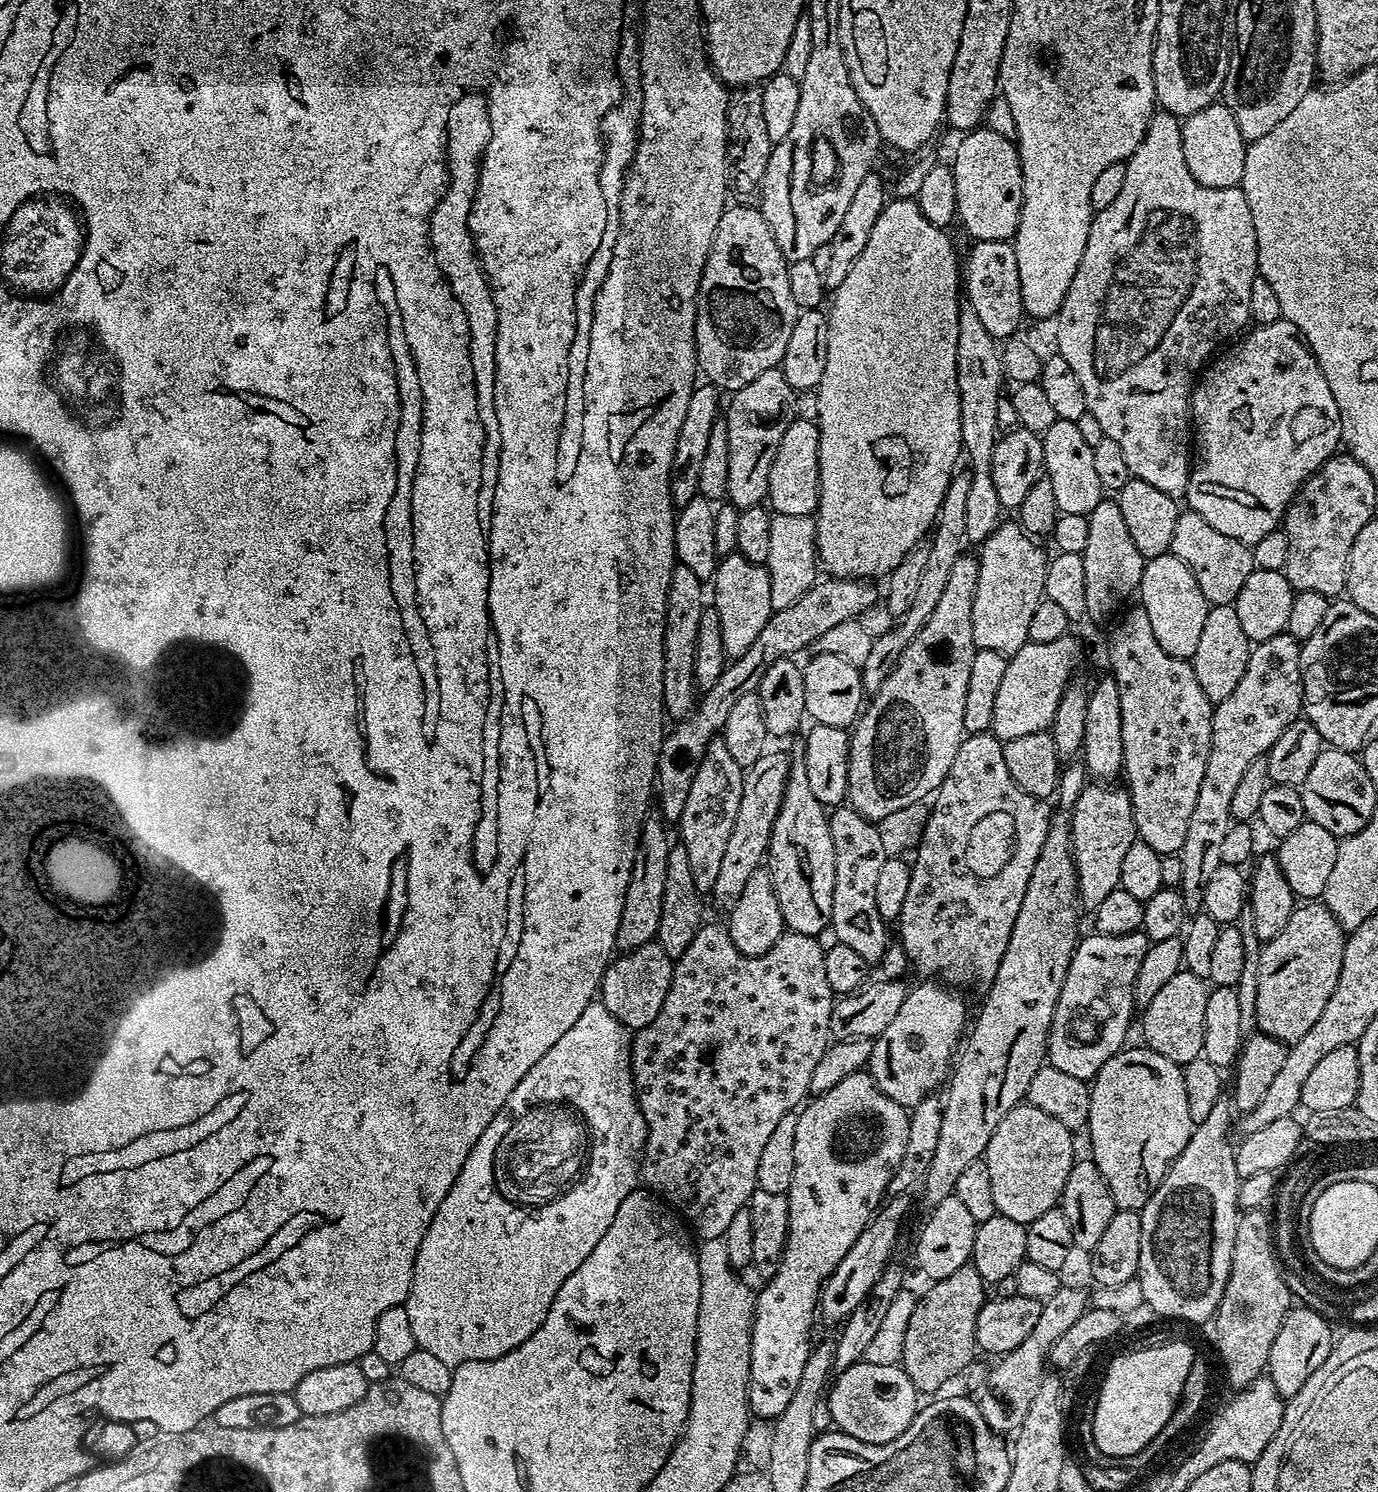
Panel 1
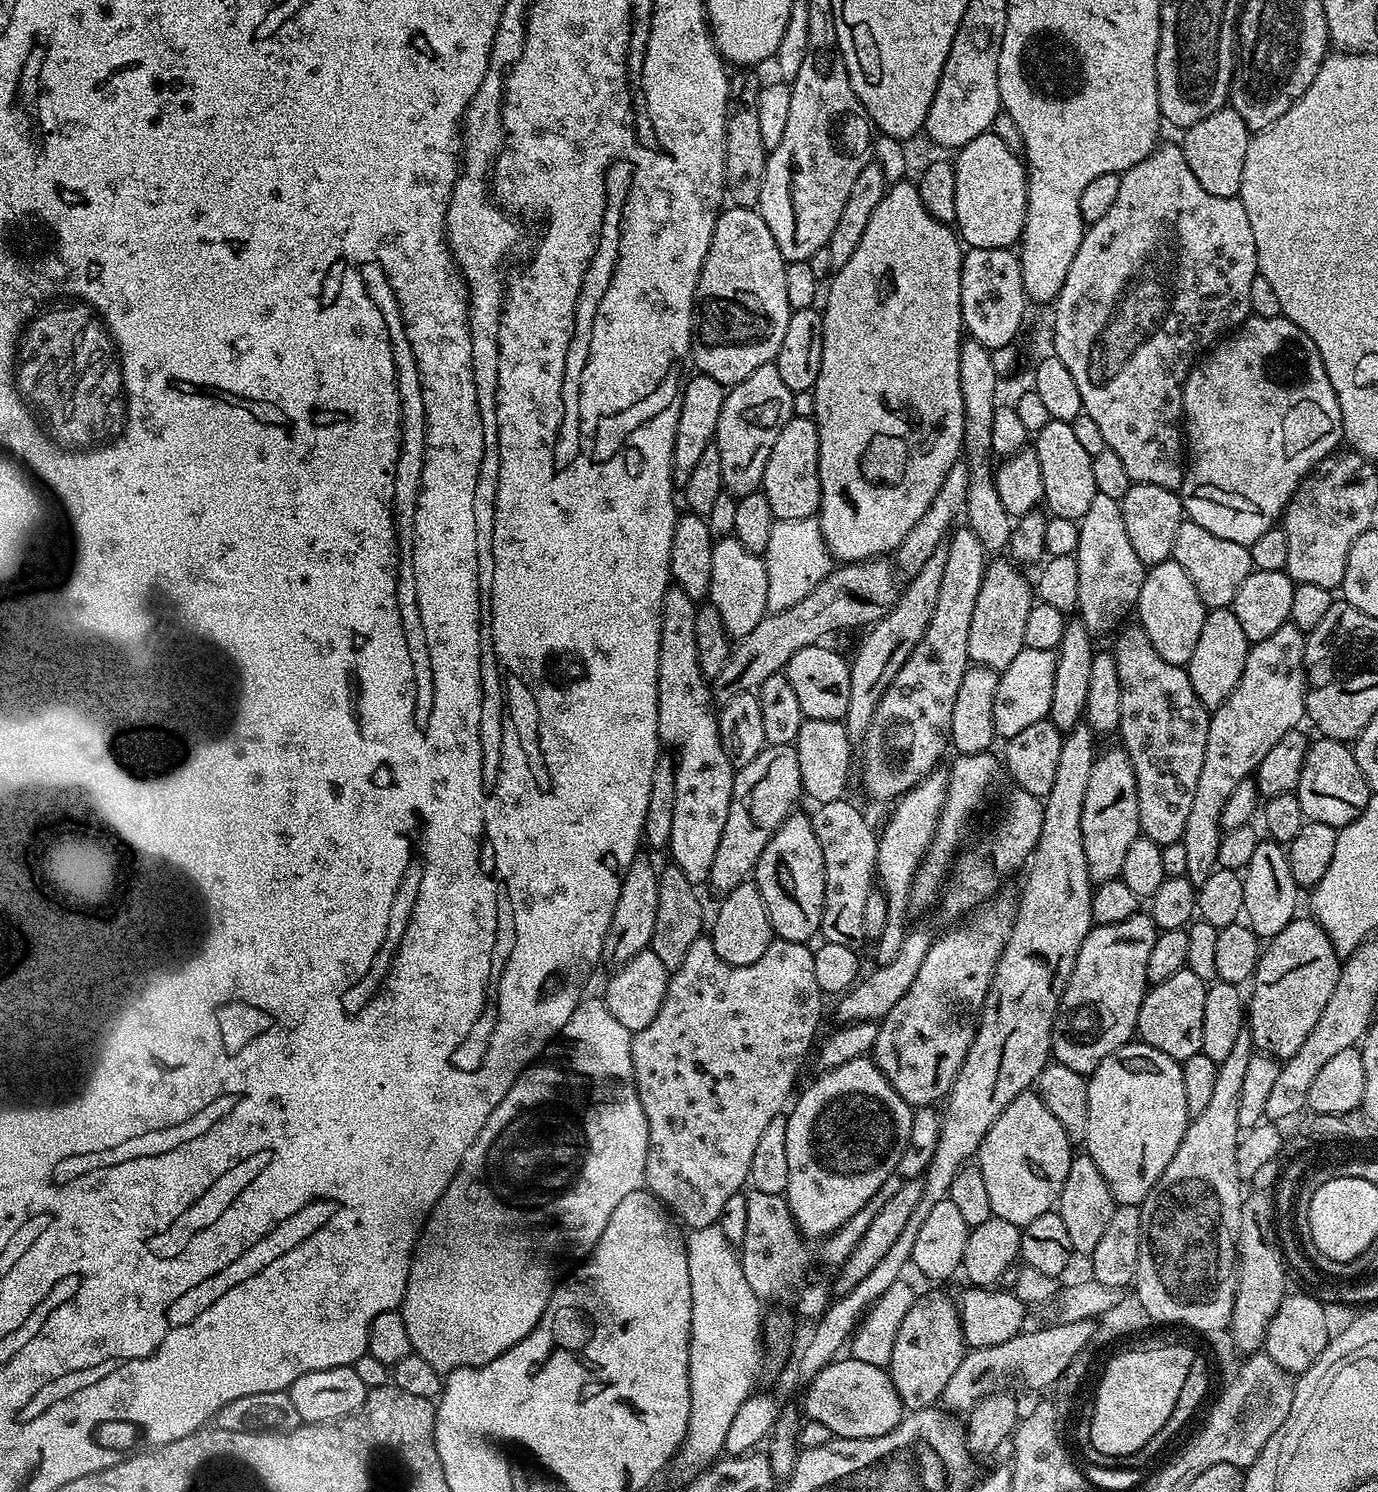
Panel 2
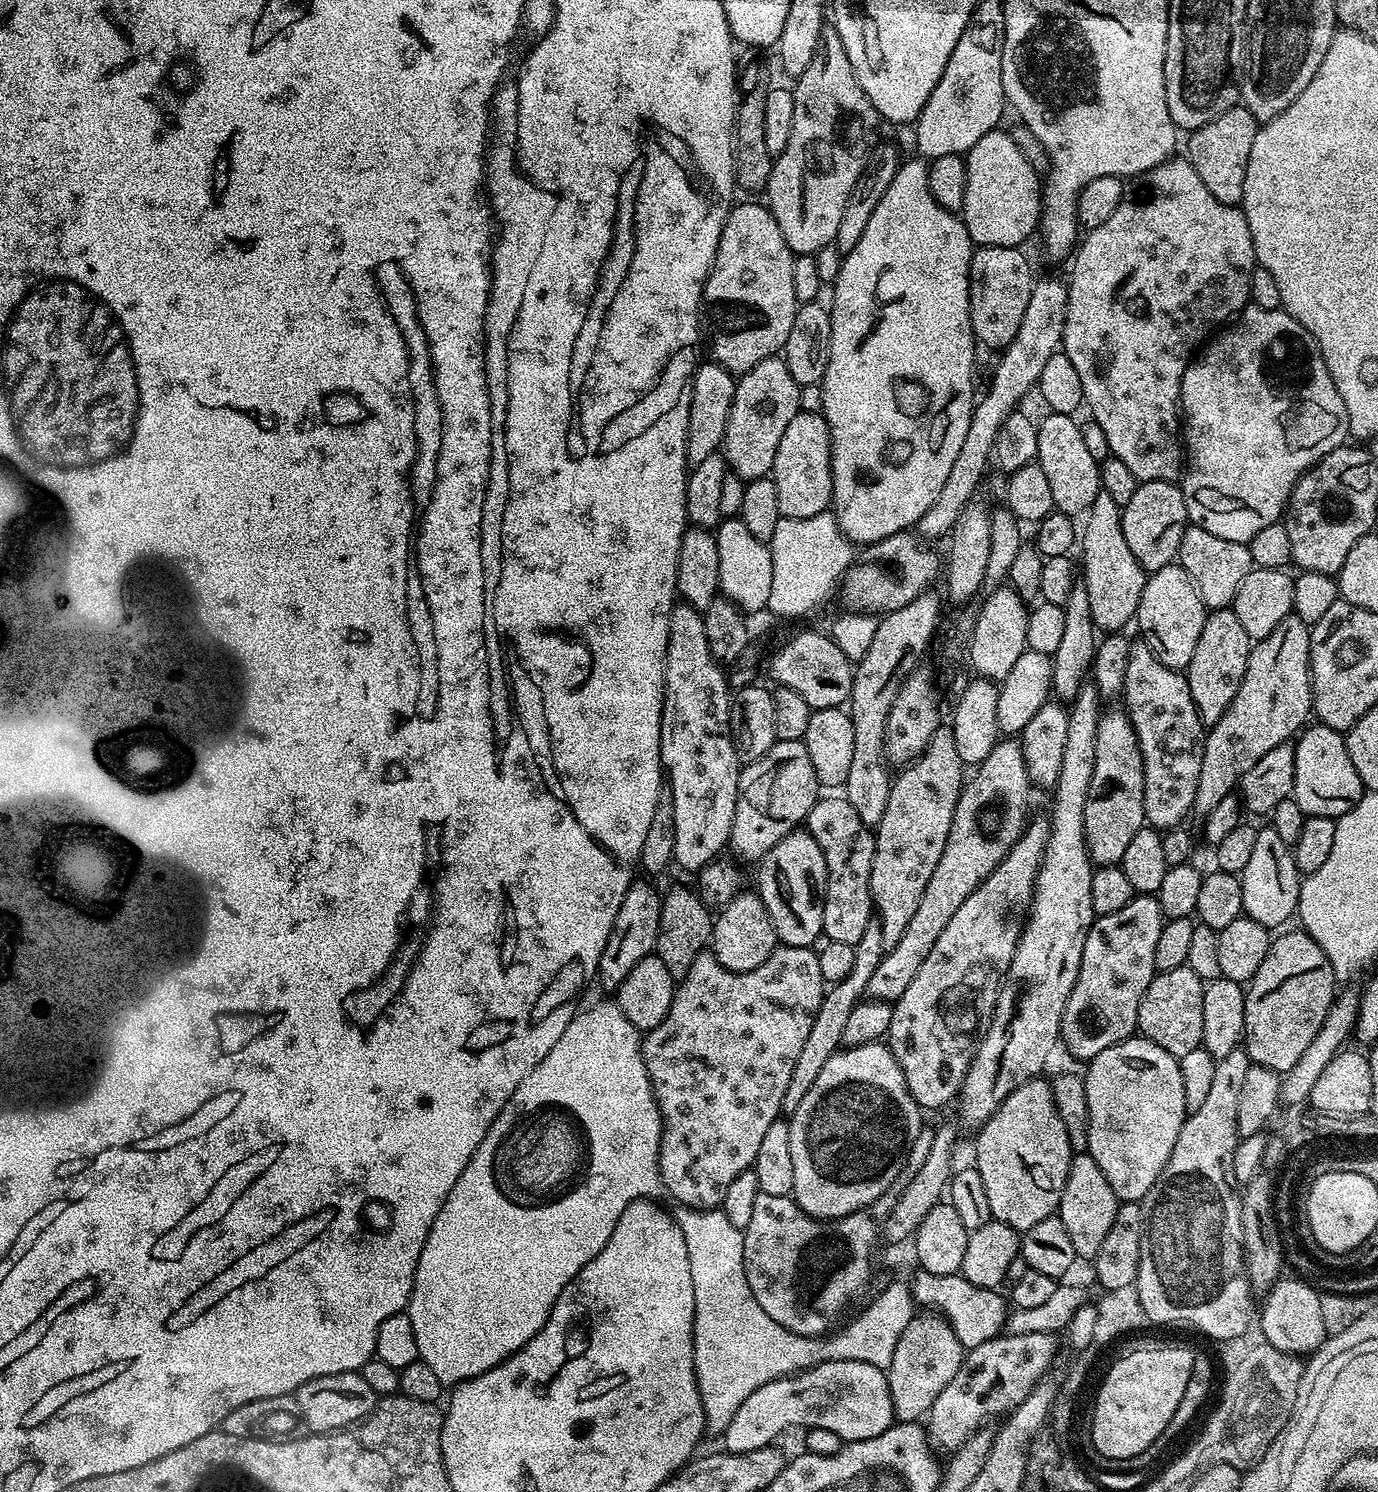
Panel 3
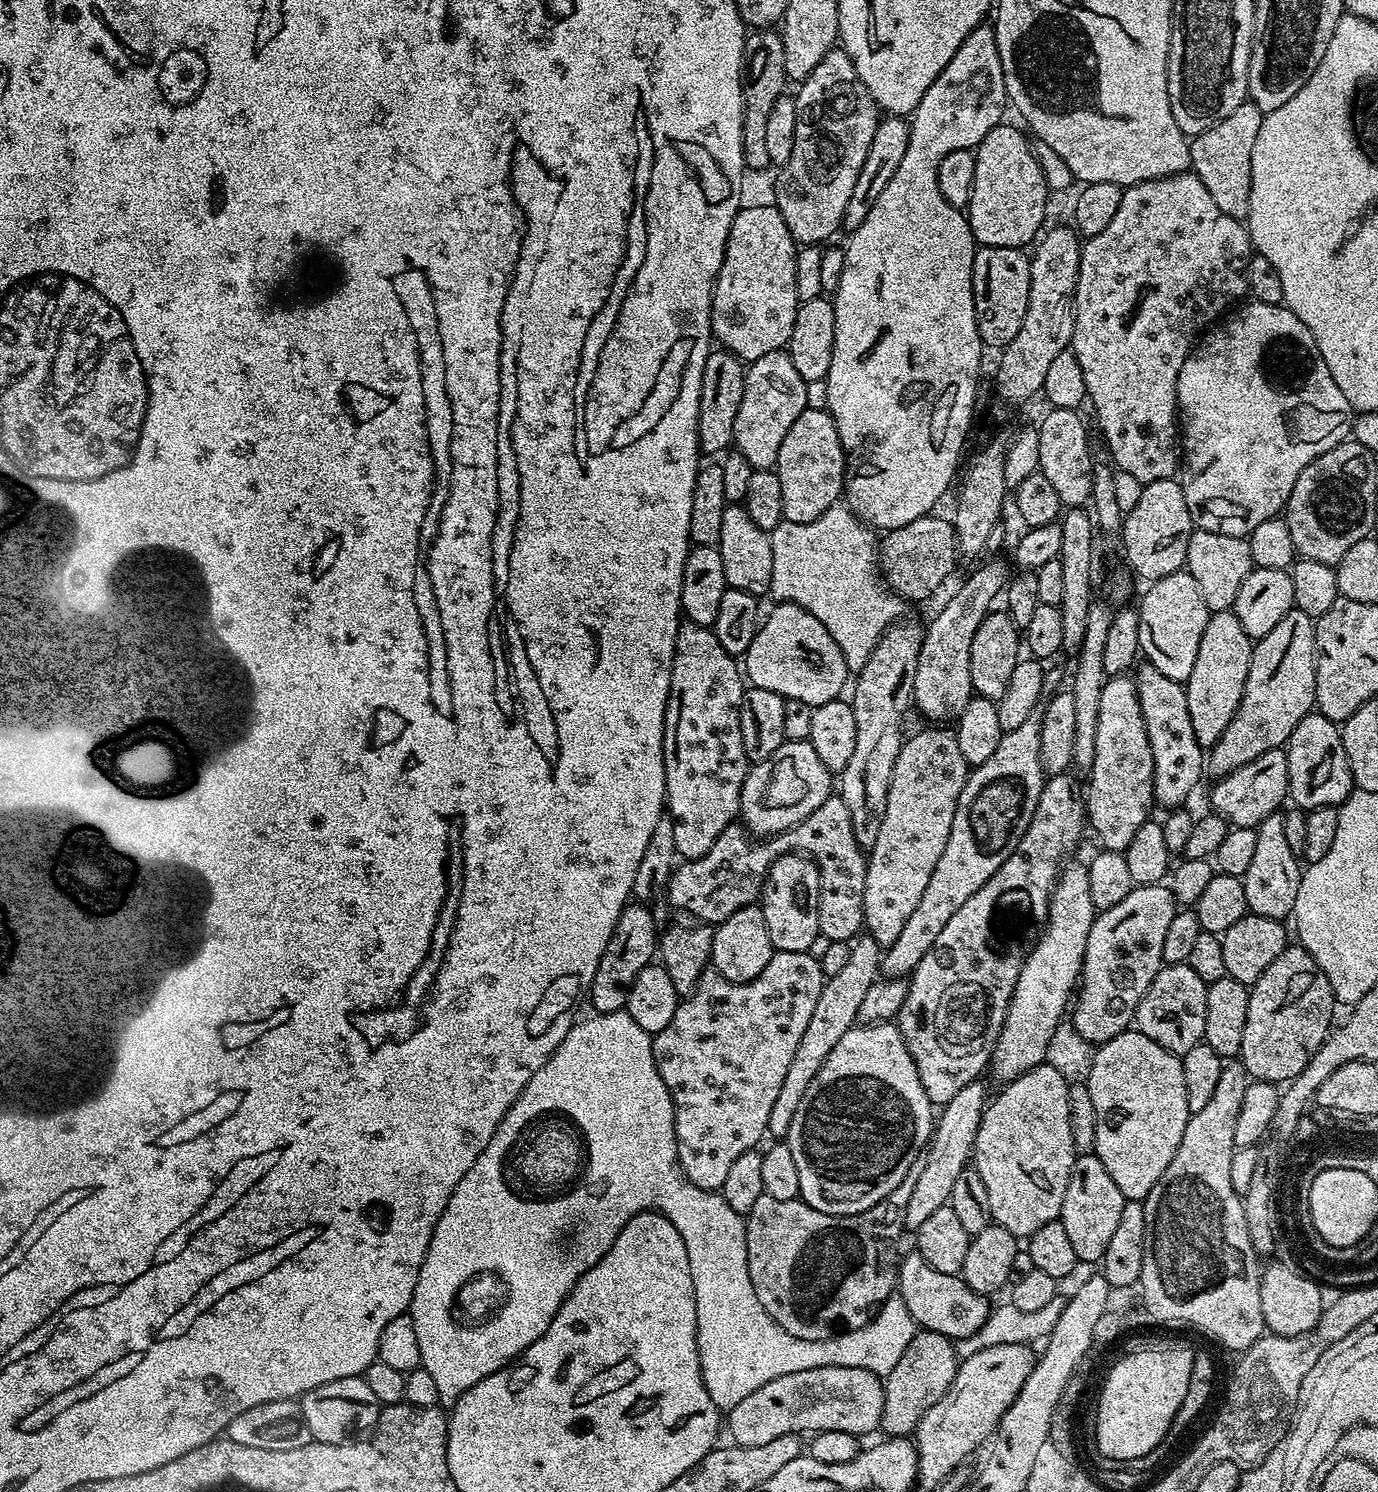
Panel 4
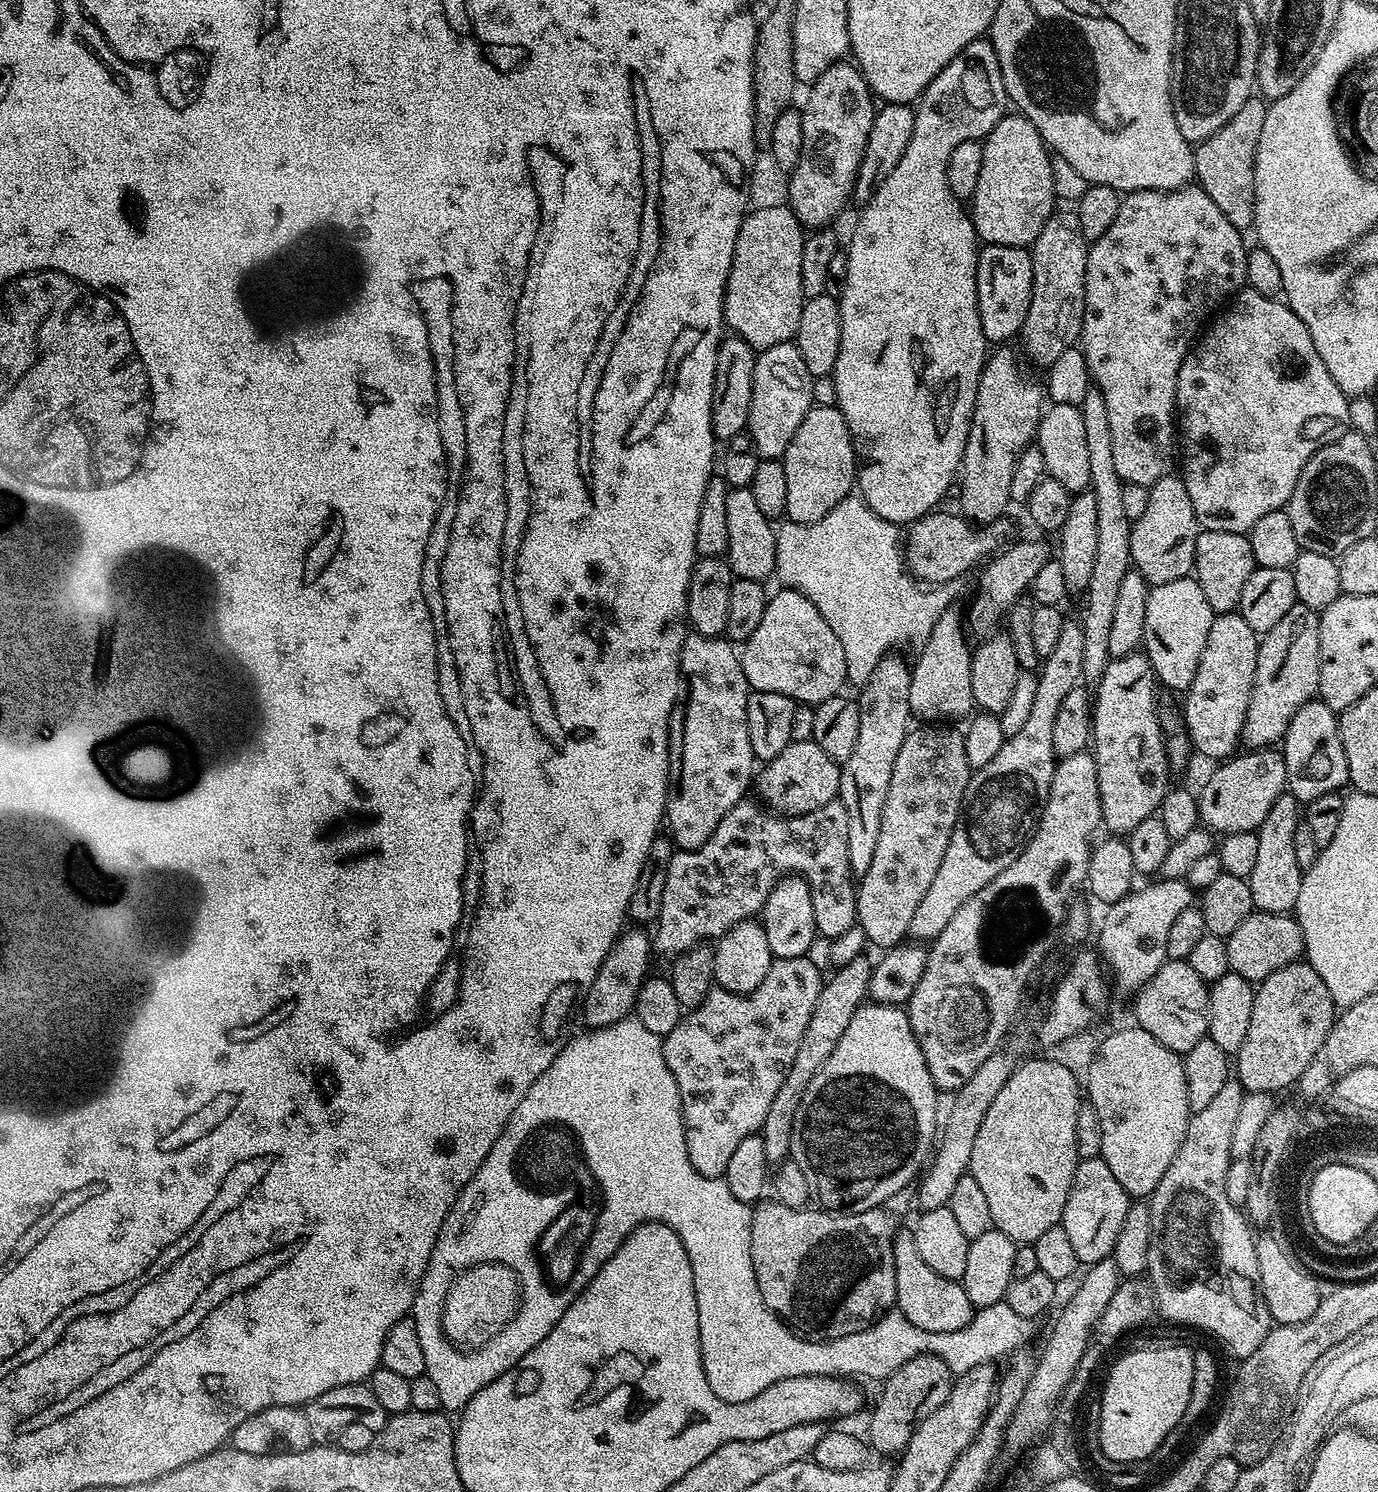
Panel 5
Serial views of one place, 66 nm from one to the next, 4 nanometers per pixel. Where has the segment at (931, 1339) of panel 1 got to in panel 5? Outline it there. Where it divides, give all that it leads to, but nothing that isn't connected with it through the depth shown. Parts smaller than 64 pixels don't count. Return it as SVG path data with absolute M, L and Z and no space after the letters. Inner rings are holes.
M922 1352L919 1356L910 1358L894 1374L890 1374L887 1380L883 1381L880 1392L880 1401L872 1412L872 1421L868 1424L868 1436L866 1440L873 1449L880 1452L893 1452L899 1454L910 1442L914 1430L918 1430L920 1423L946 1398L950 1398L950 1390L954 1383L953 1373L948 1371L946 1362L940 1356L930 1352ZM876 1447L876 1448L875 1448Z

